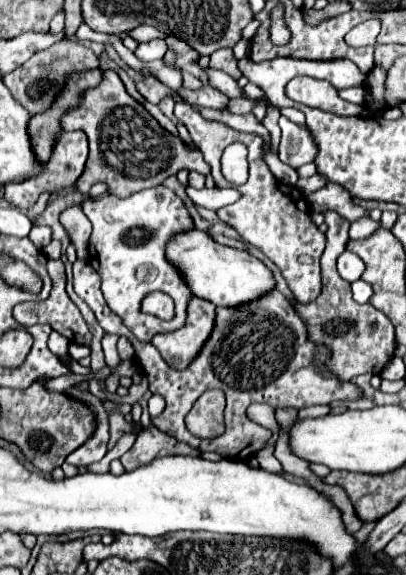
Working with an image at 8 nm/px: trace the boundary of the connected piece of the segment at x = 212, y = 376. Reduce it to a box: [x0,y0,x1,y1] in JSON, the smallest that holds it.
[73,259,363,461]

